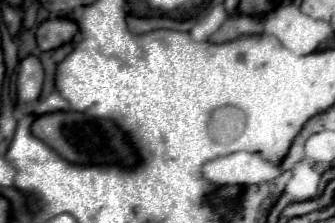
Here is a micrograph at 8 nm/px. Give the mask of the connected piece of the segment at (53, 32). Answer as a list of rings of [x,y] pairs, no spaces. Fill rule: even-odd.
[[[54,17],[44,21],[38,27],[36,39],[38,39],[38,47],[42,51],[52,51],[58,49],[60,45],[72,41],[72,37],[78,33],[78,25],[68,19],[68,17]]]

